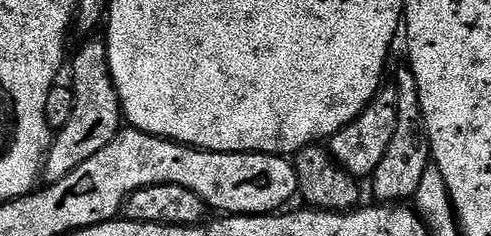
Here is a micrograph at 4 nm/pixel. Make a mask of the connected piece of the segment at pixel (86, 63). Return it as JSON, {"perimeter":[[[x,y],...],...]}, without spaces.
{"perimeter":[[[97,37],[90,38],[77,51],[77,56],[72,56],[73,80],[71,86],[75,97],[75,110],[71,113],[71,121],[63,125],[61,131],[52,136],[49,151],[45,155],[43,164],[43,179],[46,184],[58,183],[67,177],[83,161],[95,157],[103,145],[107,145],[115,138],[123,127],[121,102],[109,72],[109,48]]]}

